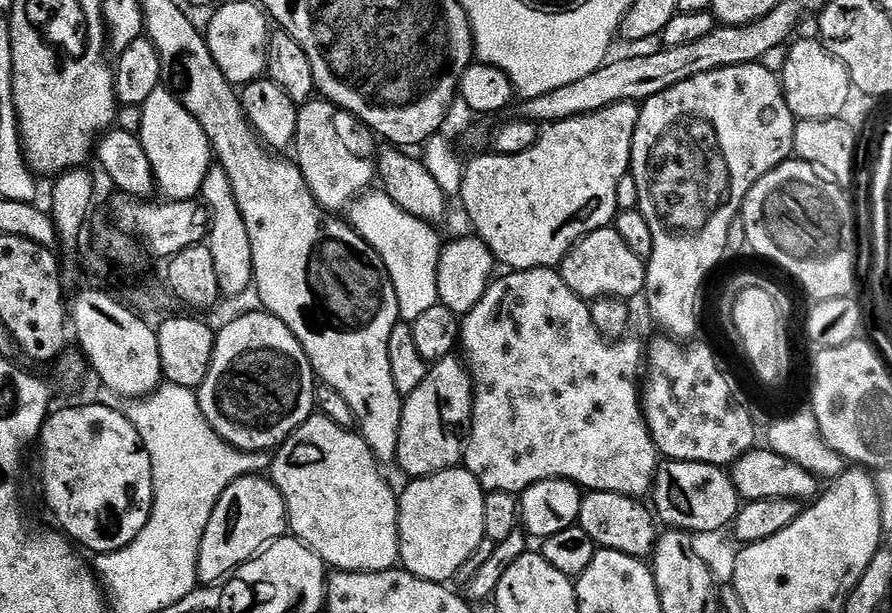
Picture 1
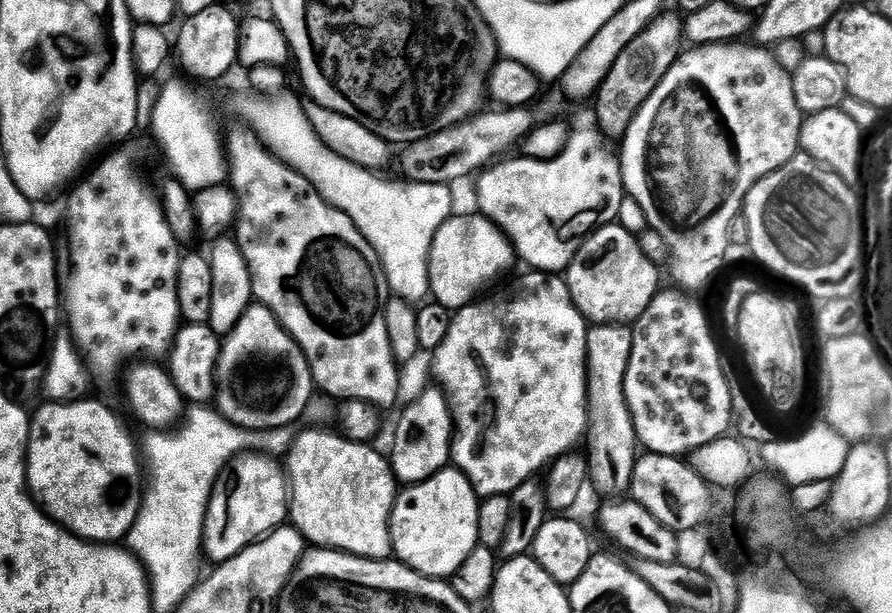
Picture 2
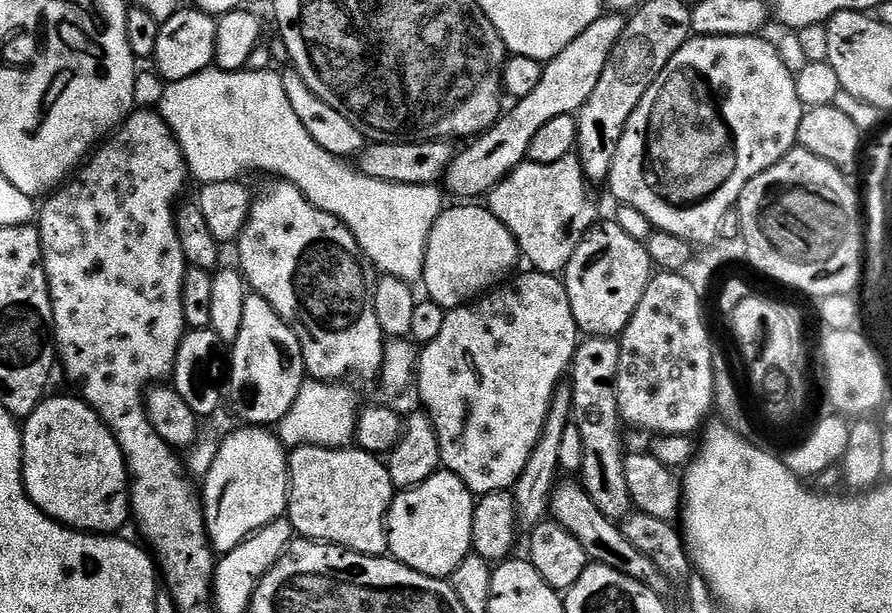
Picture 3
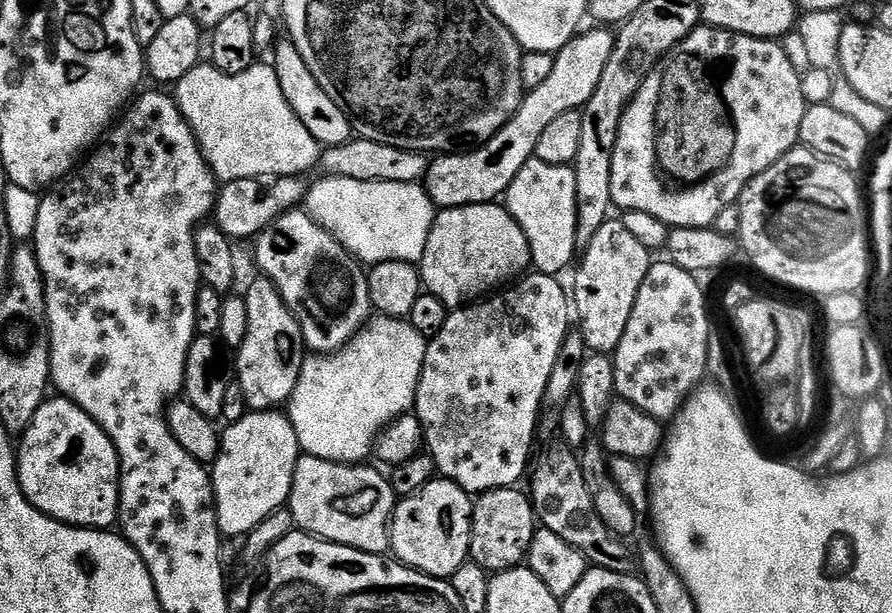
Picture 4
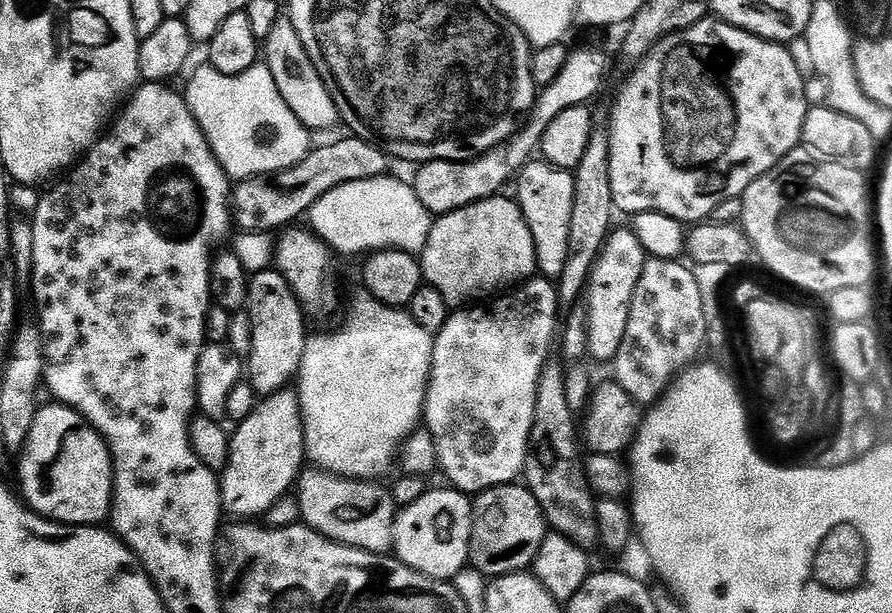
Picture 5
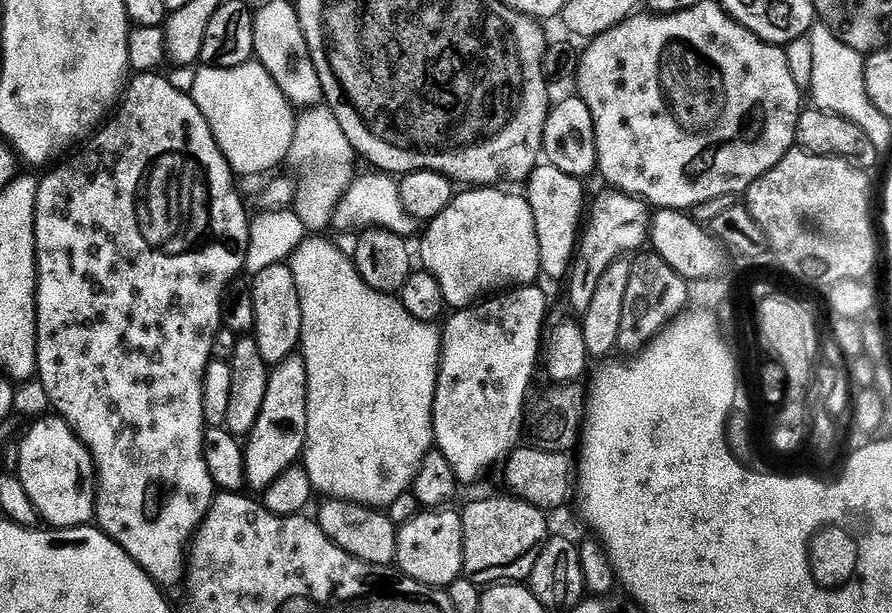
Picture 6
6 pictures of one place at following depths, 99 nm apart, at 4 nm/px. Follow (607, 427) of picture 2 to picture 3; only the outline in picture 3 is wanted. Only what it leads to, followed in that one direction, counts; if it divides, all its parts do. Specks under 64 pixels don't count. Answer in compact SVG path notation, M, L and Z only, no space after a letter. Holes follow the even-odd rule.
M589 336L581 339L576 345L576 353L572 359L570 369L570 387L572 390L572 416L578 430L582 436L582 458L579 475L584 476L582 487L588 493L589 498L594 502L594 506L605 515L610 521L620 522L624 517L633 511L632 496L626 484L626 470L624 460L626 449L620 441L620 428L622 421L620 418L620 407L616 397L616 375L618 374L618 362L620 361L620 341L610 336Z

